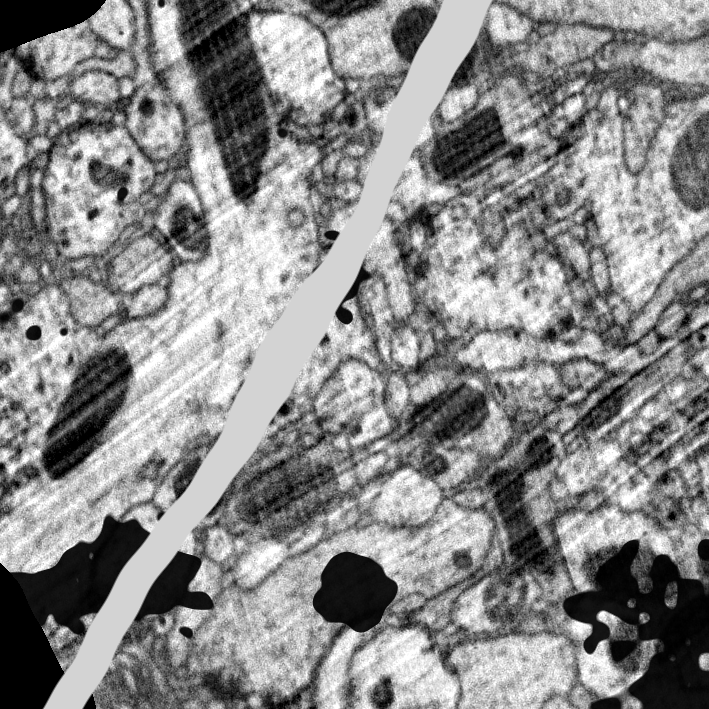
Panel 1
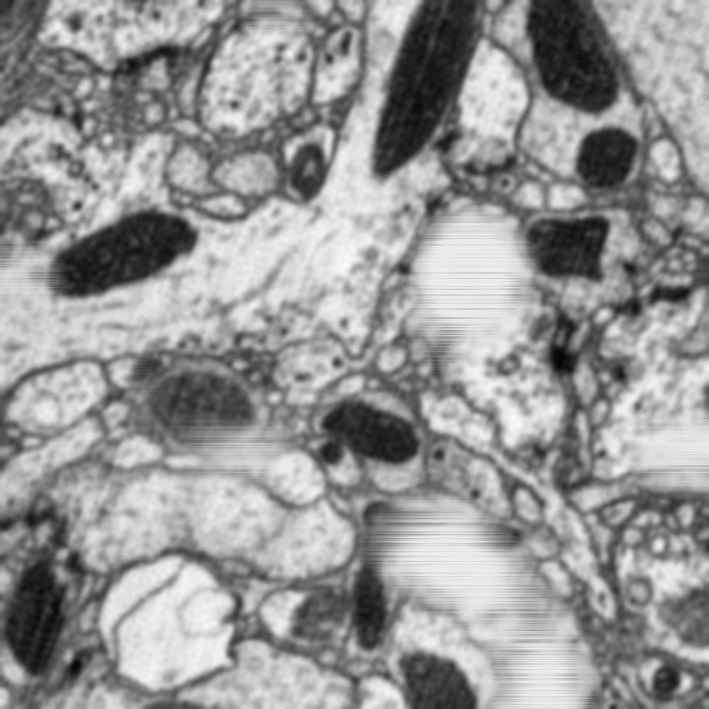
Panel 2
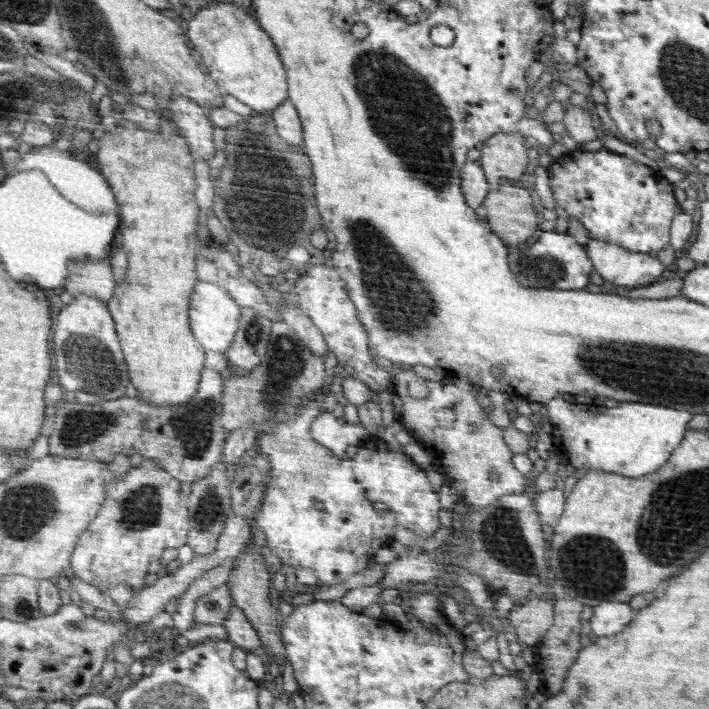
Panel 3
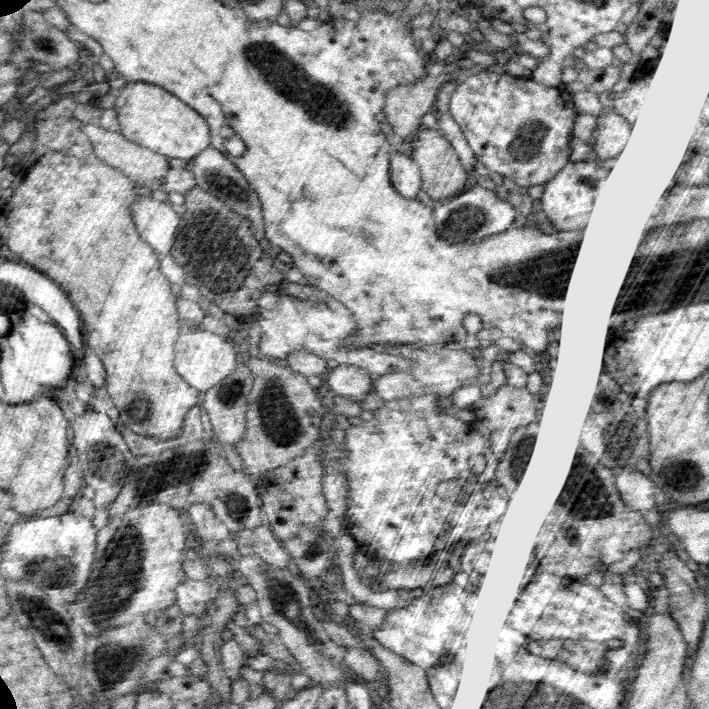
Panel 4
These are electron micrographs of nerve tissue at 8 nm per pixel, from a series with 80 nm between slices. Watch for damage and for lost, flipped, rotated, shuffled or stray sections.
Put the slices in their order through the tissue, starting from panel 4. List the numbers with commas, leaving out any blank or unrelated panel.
4, 1, 2, 3

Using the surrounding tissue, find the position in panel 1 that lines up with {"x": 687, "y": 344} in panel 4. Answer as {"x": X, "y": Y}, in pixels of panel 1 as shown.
{"x": 287, "y": 41}

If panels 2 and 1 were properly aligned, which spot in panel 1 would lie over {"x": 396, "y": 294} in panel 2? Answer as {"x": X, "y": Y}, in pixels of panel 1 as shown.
{"x": 365, "y": 289}

